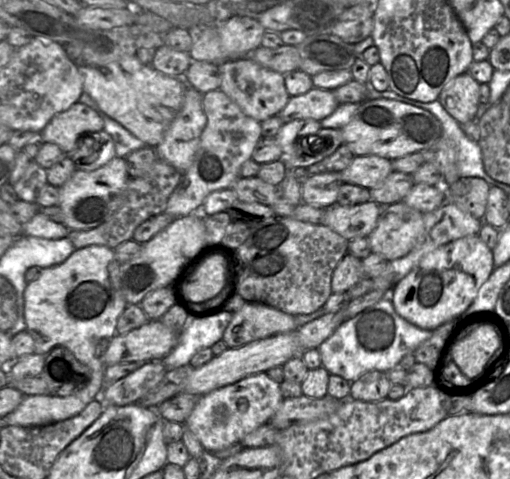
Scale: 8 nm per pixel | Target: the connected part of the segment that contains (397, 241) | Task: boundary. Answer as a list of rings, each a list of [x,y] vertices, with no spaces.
[[[404,202],[383,206],[368,239],[372,253],[393,261],[406,256],[423,233],[423,213]]]

